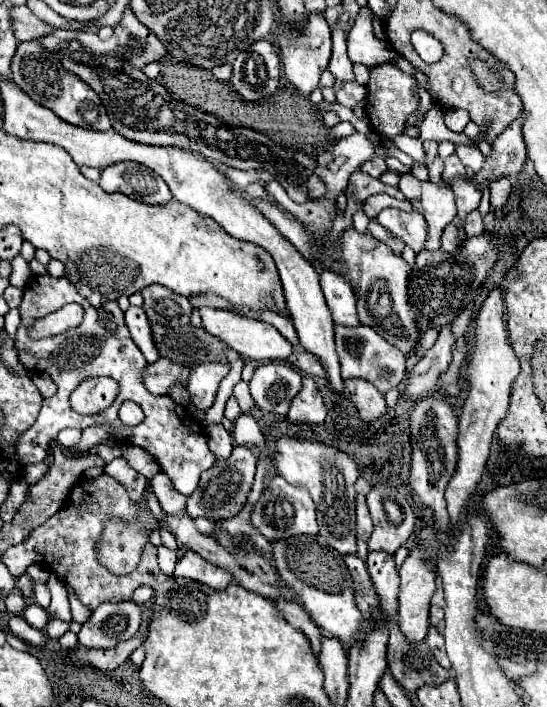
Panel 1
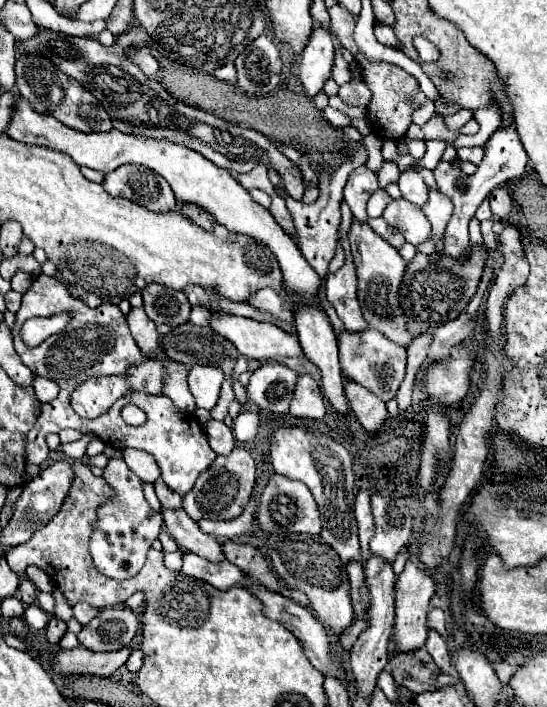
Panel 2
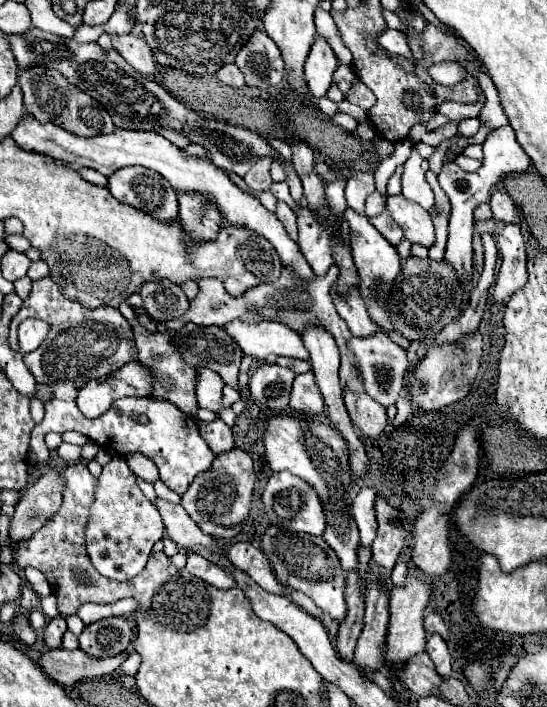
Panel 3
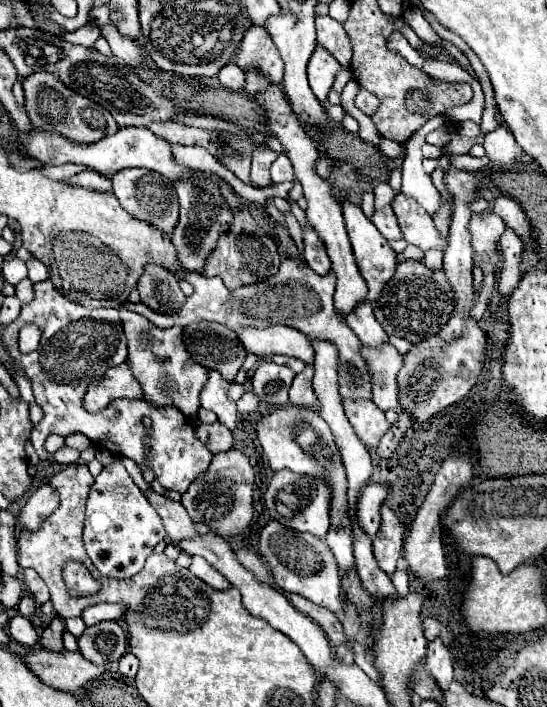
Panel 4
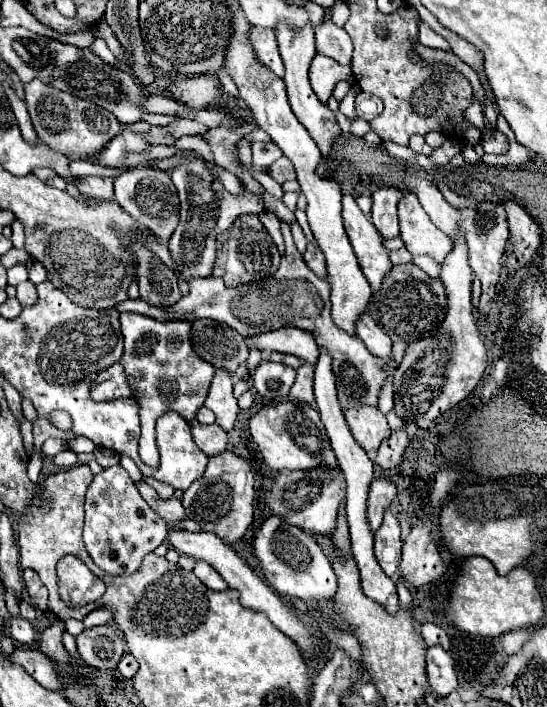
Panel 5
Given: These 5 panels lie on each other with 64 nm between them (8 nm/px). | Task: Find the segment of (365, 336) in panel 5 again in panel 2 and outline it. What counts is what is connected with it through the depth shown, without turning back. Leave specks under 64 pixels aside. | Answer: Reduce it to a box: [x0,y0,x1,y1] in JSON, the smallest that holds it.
[326,201,368,332]

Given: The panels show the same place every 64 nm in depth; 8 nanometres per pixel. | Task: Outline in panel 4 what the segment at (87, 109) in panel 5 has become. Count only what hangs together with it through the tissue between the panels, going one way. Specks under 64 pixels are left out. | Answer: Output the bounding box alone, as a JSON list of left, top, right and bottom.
[22,72,118,144]

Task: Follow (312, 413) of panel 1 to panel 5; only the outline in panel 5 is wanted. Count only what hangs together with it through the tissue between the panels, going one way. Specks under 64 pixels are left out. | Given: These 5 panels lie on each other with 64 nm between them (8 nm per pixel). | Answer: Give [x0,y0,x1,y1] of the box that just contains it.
[290,364,314,404]

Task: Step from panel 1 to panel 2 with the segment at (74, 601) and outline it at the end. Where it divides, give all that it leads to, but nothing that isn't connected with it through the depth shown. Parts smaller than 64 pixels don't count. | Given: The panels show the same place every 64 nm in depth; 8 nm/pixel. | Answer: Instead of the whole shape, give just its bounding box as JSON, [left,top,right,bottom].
[74,604,102,626]

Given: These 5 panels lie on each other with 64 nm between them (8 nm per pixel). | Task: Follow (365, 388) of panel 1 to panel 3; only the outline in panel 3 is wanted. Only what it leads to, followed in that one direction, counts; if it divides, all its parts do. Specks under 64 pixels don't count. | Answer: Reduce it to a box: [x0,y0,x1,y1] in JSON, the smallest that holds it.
[344,394,388,438]

